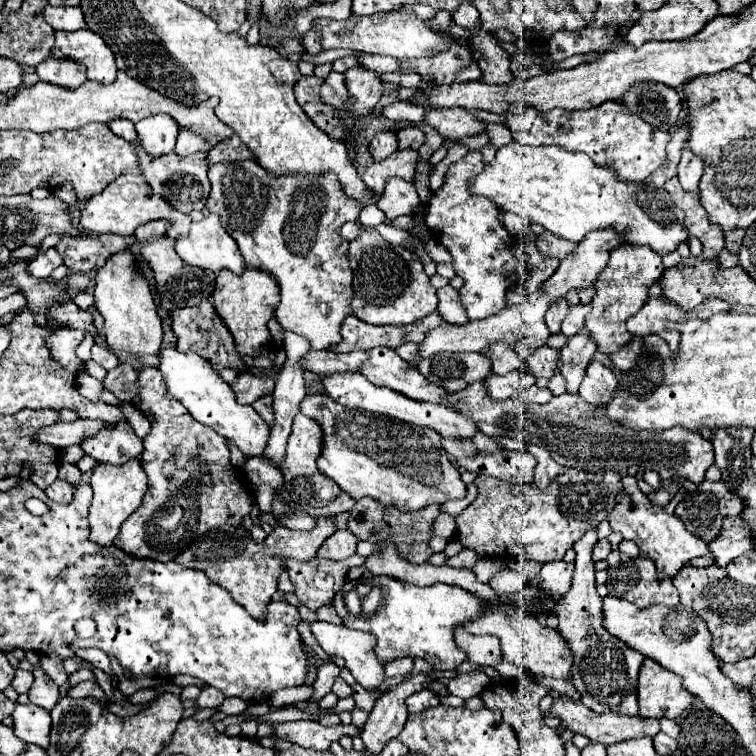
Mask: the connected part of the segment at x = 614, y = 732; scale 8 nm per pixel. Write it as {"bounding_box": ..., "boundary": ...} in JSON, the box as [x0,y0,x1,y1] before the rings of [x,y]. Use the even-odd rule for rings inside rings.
{"bounding_box":[551,697,659,747],"boundary":[[[559,697],[553,707],[551,707],[551,715],[561,719],[561,727],[571,729],[575,733],[581,733],[585,737],[589,737],[593,743],[601,743],[605,747],[627,741],[627,739],[639,739],[639,737],[655,737],[659,733],[659,719],[643,719],[643,717],[629,717],[629,715],[617,715],[617,713],[593,713],[591,709],[587,709],[583,703],[575,703],[567,697]]]}

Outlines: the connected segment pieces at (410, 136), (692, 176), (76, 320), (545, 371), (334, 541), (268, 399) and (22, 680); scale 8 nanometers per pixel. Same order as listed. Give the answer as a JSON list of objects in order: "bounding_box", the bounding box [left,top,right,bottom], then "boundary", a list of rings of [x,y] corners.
[{"bounding_box":[397,127,425,149],"boundary":[[[405,127],[397,131],[397,139],[399,139],[399,149],[419,149],[425,141],[423,131],[419,131],[419,127]]]},{"bounding_box":[677,149,703,193],"boundary":[[[685,149],[683,155],[681,155],[681,163],[679,163],[679,169],[677,169],[677,175],[679,175],[679,181],[683,185],[683,189],[691,191],[691,193],[697,193],[699,189],[699,179],[703,175],[703,159],[695,153],[691,153],[691,149]]]},{"bounding_box":[49,301,109,349],"boundary":[[[63,301],[63,303],[55,305],[55,307],[51,307],[49,317],[55,319],[59,327],[73,327],[73,329],[89,331],[89,333],[93,335],[93,339],[95,339],[97,345],[101,345],[103,349],[109,349],[105,337],[95,329],[95,325],[93,325],[93,317],[91,317],[87,311],[79,309],[73,301]]]},{"bounding_box":[527,345,559,379],"boundary":[[[543,345],[539,347],[539,351],[531,355],[531,359],[527,359],[527,365],[535,377],[551,379],[557,369],[557,359],[559,359],[559,351]]]},{"bounding_box":[317,531,357,561],"boundary":[[[335,531],[317,551],[317,557],[343,561],[355,553],[355,547],[357,547],[357,537],[351,531]]]},{"bounding_box":[253,395,273,423],"boundary":[[[265,395],[265,397],[261,397],[261,399],[257,399],[253,403],[253,409],[263,417],[265,423],[271,423],[273,421],[273,407],[271,407],[271,403],[273,403],[273,397],[271,395]]]},{"bounding_box":[13,669,33,693],"boundary":[[[17,669],[15,679],[13,679],[13,689],[15,689],[17,693],[29,693],[31,685],[33,685],[33,675],[31,675],[31,671],[21,671],[21,669]]]}]

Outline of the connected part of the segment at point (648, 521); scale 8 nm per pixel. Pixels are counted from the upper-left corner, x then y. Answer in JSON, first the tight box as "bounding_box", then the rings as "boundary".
{"bounding_box":[609,477,709,581],"boundary":[[[623,477],[625,491],[619,495],[615,509],[609,513],[609,523],[613,531],[619,531],[623,539],[629,539],[637,543],[637,547],[645,553],[645,557],[653,559],[657,565],[657,577],[659,581],[667,577],[675,577],[691,559],[709,555],[709,545],[701,539],[695,539],[685,527],[683,521],[679,521],[675,515],[667,515],[663,507],[655,507],[647,495],[637,487],[635,477]]]}

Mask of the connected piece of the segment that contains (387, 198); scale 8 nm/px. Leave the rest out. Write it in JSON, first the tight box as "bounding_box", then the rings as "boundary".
{"bounding_box":[377,177,421,219],"boundary":[[[393,177],[387,183],[387,187],[383,191],[383,197],[377,201],[377,207],[389,219],[397,219],[401,215],[415,215],[419,205],[421,205],[421,199],[415,191],[415,185],[403,181],[399,177]]]}

